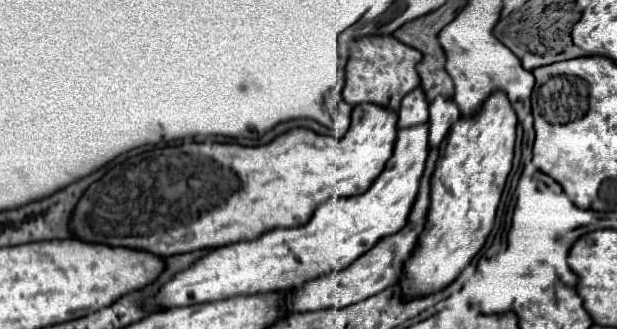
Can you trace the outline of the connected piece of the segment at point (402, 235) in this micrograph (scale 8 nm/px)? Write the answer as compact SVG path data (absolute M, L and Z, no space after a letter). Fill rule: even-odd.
M428 163L422 179L420 179L420 195L416 195L416 203L412 205L412 211L408 215L408 223L396 233L396 235L388 235L384 239L380 239L380 243L376 243L376 247L368 249L368 253L364 253L360 259L356 259L352 265L348 265L342 271L334 271L334 273L326 273L320 275L316 279L310 279L306 283L302 283L300 287L292 289L282 305L282 309L286 309L288 313L304 313L304 311L320 311L320 309L342 309L354 303L360 303L362 299L368 299L384 289L388 289L390 285L394 285L398 281L398 275L402 271L404 261L408 259L422 227L424 227L424 219L426 219L426 211L428 211L428 197L430 197L430 175L432 175L432 163Z

